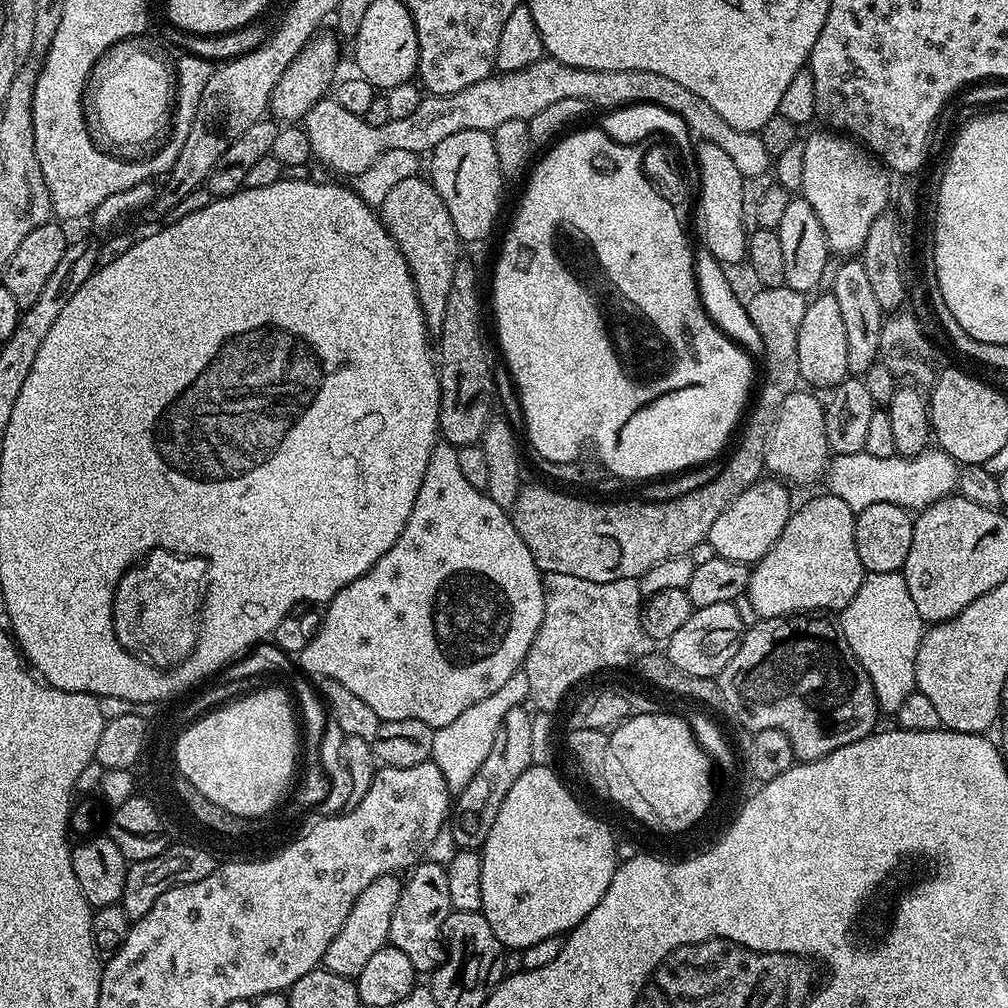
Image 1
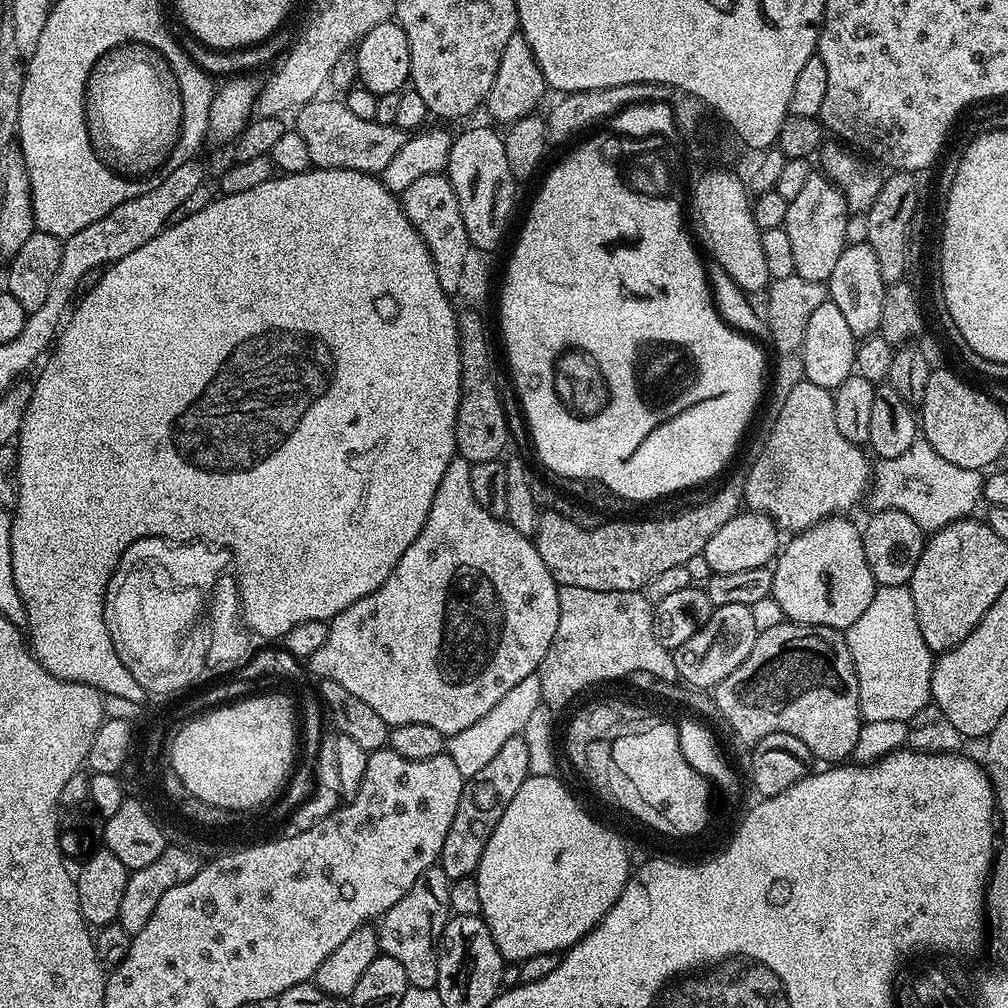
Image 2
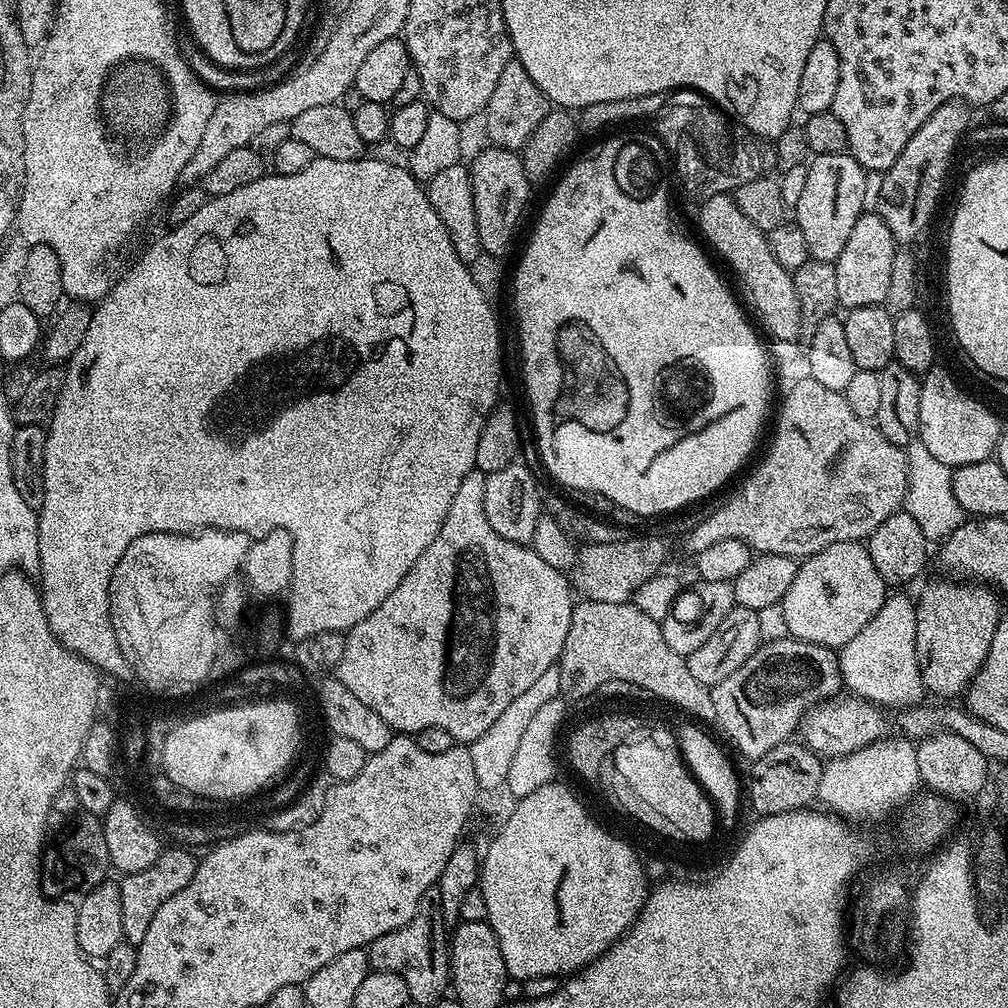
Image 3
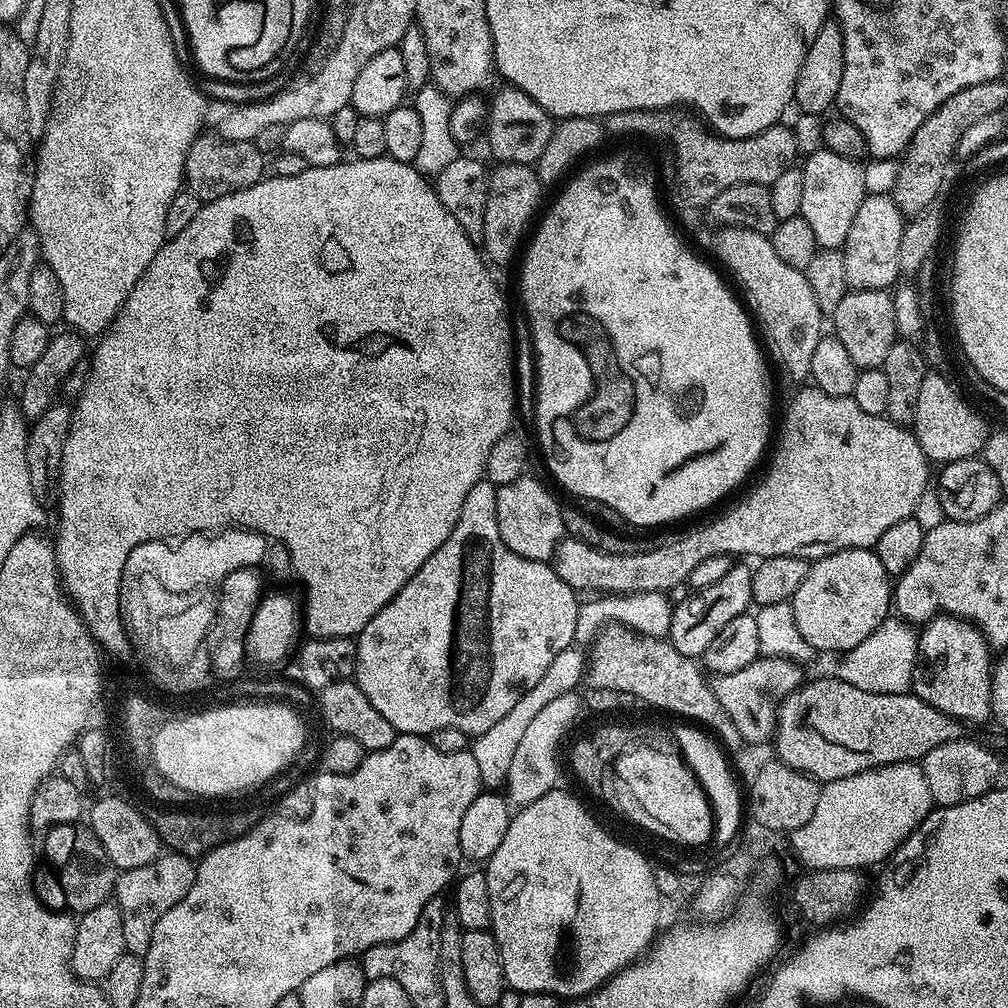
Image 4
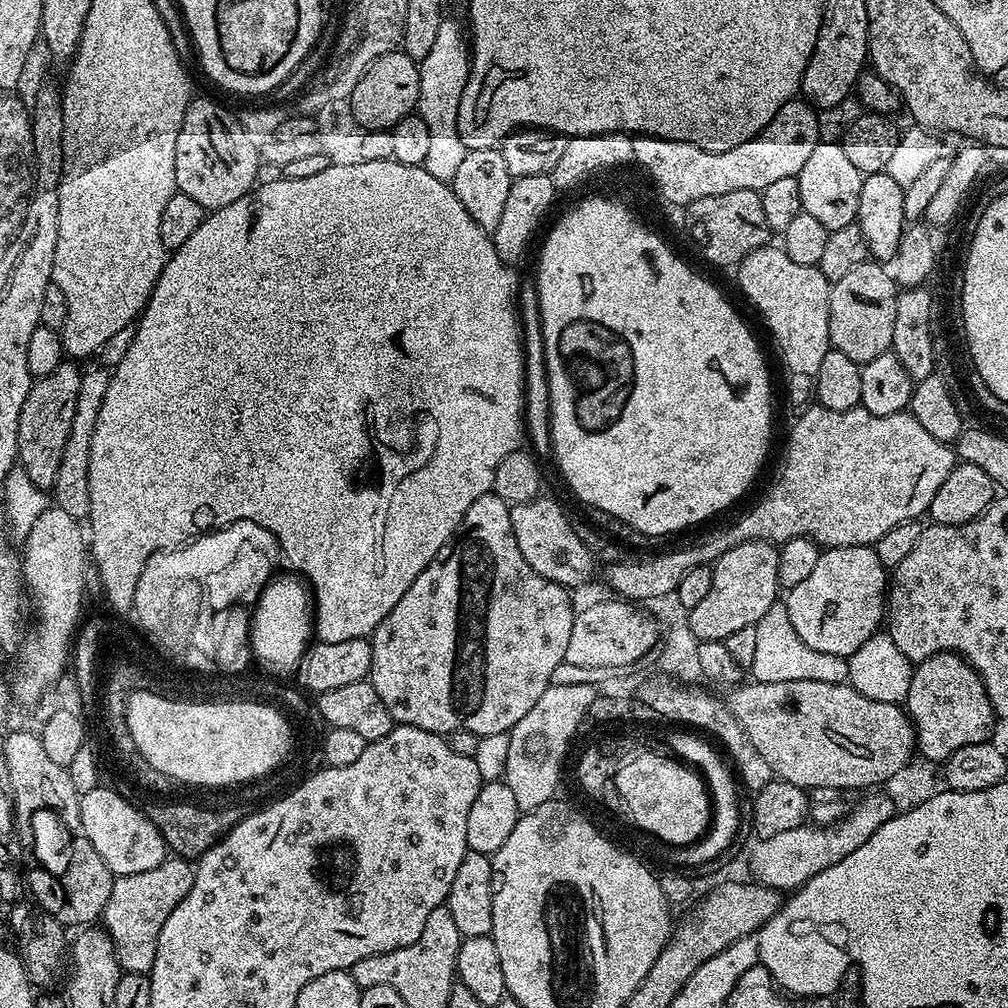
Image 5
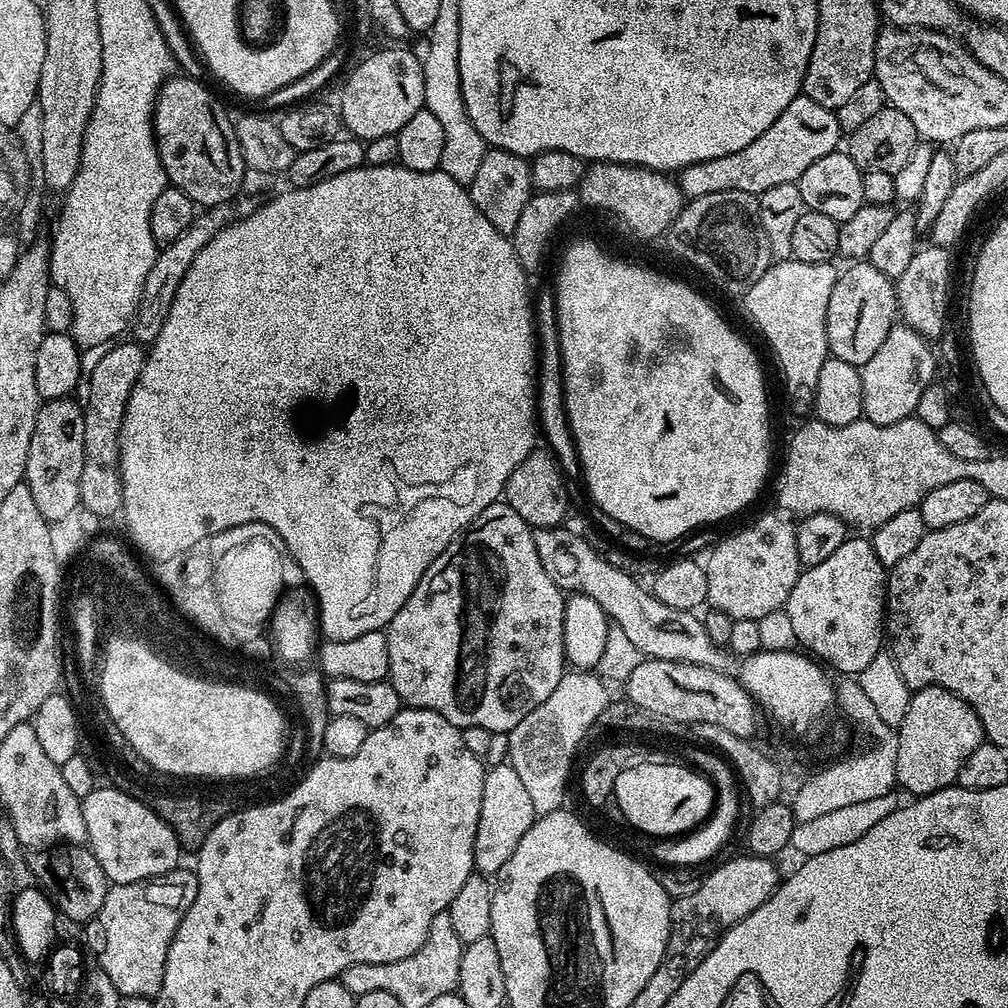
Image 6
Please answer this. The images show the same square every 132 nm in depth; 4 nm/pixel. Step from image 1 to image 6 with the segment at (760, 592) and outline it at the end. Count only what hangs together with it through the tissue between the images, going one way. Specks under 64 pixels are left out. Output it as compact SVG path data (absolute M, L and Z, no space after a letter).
M846 539L842 542L842 546L838 546L838 550L834 550L834 554L830 554L830 558L825 558L824 561L818 562L818 566L814 566L813 568L804 568L800 573L798 582L794 582L794 590L790 590L790 598L786 605L786 611L790 618L790 626L794 626L797 645L805 653L811 654L817 661L827 665L829 669L837 668L840 674L843 674L845 677L859 677L860 672L866 670L866 666L870 666L870 661L882 651L886 644L886 569L882 562L878 562L878 554L874 554L874 546L871 539Z

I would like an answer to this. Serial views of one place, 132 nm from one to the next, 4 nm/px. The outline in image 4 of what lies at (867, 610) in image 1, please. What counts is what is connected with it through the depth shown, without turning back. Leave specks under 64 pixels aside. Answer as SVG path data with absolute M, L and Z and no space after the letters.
M889 618L869 634L863 642L858 642L854 650L839 657L838 679L858 686L858 690L870 690L874 694L898 694L912 687L912 675L916 669L916 642L918 636L905 621Z

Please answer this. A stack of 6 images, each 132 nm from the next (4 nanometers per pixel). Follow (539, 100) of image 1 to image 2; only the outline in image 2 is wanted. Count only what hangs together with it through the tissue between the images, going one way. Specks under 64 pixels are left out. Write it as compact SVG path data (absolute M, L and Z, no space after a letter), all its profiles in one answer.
M317 98L302 107L295 113L296 124L294 130L302 134L302 139L306 142L306 147L310 149L310 158L313 165L318 168L341 168L342 170L358 170L359 172L371 172L373 174L383 174L386 166L390 166L390 161L394 159L394 154L402 150L406 134L395 124L380 124L377 120L367 120L357 118L344 104L343 99L324 100Z

